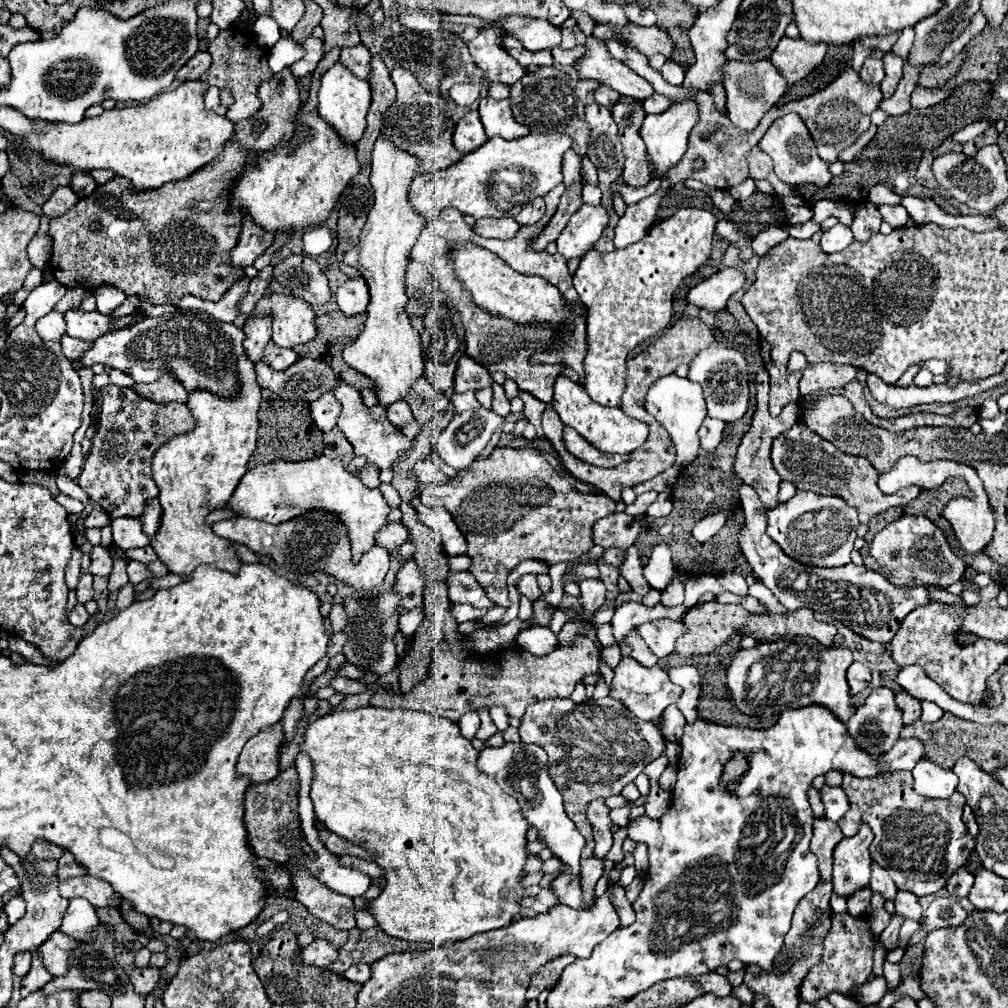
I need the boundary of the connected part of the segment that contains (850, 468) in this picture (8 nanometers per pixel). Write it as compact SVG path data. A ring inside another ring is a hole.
M804 422L794 424L790 430L780 434L772 444L772 464L782 480L792 482L798 490L810 490L816 494L838 496L846 504L858 510L862 524L868 524L874 514L880 514L892 506L906 506L920 494L920 488L908 486L896 492L894 496L882 494L878 488L878 474L872 470L872 464L862 456L850 456L840 452L834 444L814 434Z

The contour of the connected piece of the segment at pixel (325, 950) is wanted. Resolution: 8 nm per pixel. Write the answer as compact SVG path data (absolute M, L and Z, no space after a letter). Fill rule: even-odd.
M316 938L310 946L302 948L302 954L298 956L298 962L326 968L326 966L330 966L336 958L338 958L338 948L336 948L334 944L330 944L328 940Z

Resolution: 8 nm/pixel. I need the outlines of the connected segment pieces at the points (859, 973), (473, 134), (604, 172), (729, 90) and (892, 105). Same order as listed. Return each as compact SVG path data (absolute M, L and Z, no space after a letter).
M834 914L832 916L832 928L824 940L824 954L822 960L816 968L812 968L808 972L808 976L804 978L802 986L800 986L800 996L804 1002L808 1004L816 1004L820 998L826 998L830 992L840 992L840 994L848 994L848 988L860 986L864 984L870 974L872 974L872 956L874 956L874 934L868 928L868 920L864 916L850 916L850 914Z
M476 110L468 112L458 124L456 124L456 130L454 130L454 146L462 152L462 154L468 154L476 148L480 148L484 142L488 142L488 136L482 128L482 122L480 122L480 116Z
M596 102L586 106L586 122L592 128L586 156L596 166L600 188L604 192L604 188L620 180L624 170L624 154L618 138L618 128L612 120L610 110Z
M730 60L726 64L726 112L734 126L740 130L754 130L760 124L760 118L780 100L780 96L788 90L786 78L776 70L776 66L770 60L758 60L752 64Z
M910 64L904 66L904 78L900 80L896 92L888 98L880 102L880 110L884 110L888 116L902 116L906 112L910 112L910 94L916 88L916 80L918 80L920 68L912 68Z

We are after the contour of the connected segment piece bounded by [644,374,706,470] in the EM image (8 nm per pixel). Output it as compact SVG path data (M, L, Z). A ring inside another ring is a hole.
M676 374L664 376L664 378L656 380L648 388L648 394L646 394L646 400L644 400L644 408L672 436L672 440L676 444L676 464L674 464L674 468L680 470L680 468L688 466L698 456L698 450L700 450L698 428L700 428L702 420L706 418L706 404L704 404L704 396L700 392L700 384L690 382L688 378L680 378Z

